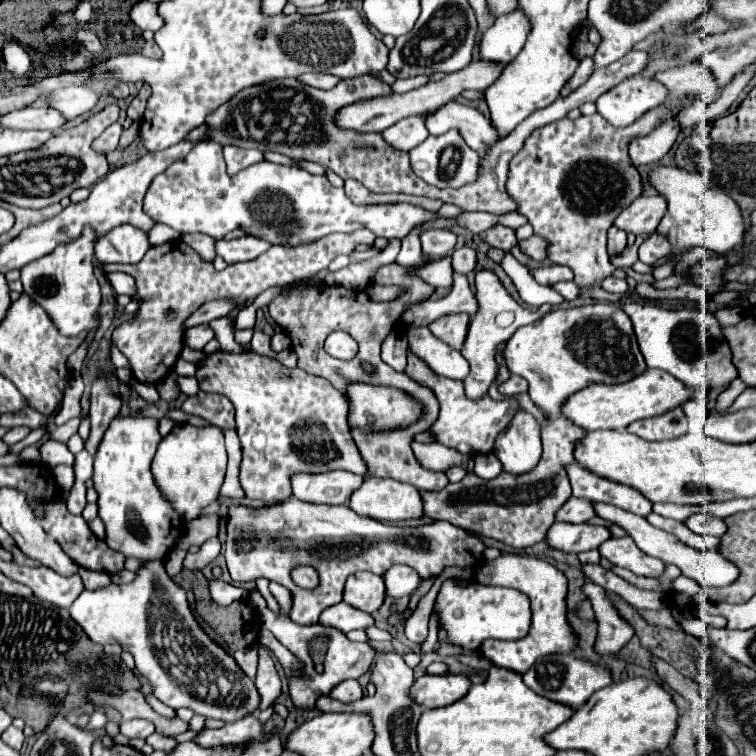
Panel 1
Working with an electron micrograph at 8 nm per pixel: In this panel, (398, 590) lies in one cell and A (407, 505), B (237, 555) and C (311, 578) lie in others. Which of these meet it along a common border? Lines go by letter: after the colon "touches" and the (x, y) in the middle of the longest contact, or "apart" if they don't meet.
A: apart
B: touches (406, 565)
C: apart

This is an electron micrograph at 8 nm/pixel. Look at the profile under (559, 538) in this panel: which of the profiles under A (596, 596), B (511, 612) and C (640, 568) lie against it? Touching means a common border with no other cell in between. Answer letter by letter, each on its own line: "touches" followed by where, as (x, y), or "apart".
A: apart
B: apart
C: touches (604, 542)

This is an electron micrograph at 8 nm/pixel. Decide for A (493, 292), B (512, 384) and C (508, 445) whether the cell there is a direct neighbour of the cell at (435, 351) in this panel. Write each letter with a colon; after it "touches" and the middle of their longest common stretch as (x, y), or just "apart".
A: touches (468, 363)
B: apart
C: apart

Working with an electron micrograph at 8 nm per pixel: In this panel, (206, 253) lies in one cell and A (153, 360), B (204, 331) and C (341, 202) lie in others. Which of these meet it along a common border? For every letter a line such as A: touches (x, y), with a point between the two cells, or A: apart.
A: touches (194, 251)
B: apart
C: touches (199, 232)

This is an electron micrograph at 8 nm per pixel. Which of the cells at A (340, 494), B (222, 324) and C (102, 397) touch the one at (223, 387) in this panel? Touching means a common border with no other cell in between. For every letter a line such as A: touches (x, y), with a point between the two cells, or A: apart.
A: touches (322, 472)
B: touches (234, 353)
C: apart

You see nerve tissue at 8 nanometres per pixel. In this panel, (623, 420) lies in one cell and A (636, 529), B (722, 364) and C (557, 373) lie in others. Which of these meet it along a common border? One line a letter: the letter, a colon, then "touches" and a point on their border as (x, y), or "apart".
A: apart
B: touches (673, 375)
C: touches (602, 383)

